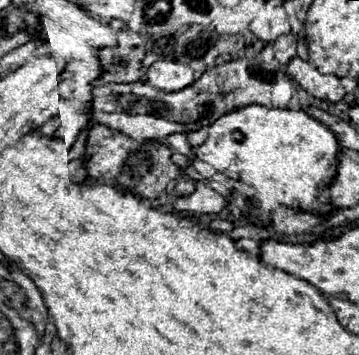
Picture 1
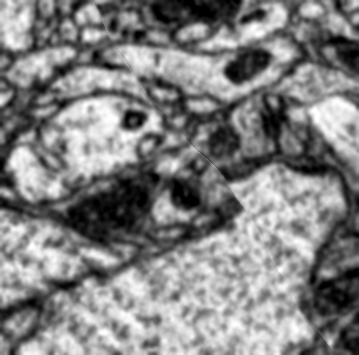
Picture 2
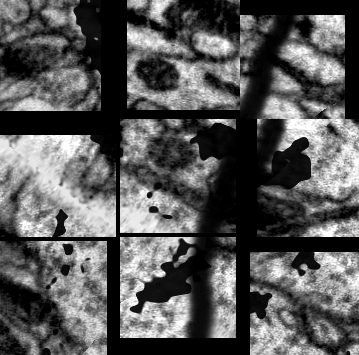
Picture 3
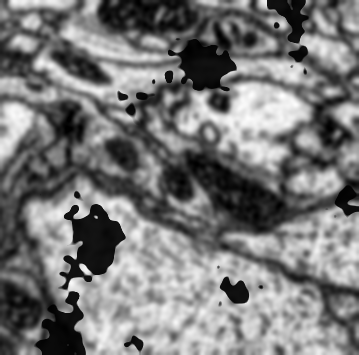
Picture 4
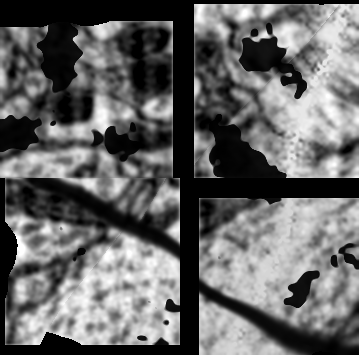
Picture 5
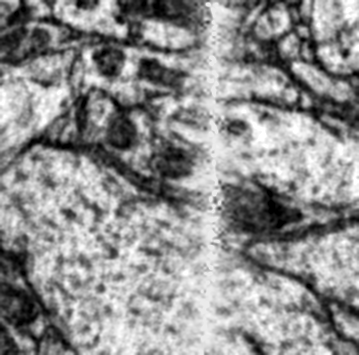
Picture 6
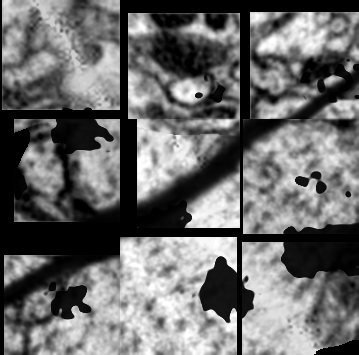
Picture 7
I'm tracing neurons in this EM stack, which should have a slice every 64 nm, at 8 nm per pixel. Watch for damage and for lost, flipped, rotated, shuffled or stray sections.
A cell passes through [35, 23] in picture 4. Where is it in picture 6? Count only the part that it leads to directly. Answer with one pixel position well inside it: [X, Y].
[37, 7]

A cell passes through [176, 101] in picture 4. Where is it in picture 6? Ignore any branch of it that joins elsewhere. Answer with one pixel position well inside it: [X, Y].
[196, 102]

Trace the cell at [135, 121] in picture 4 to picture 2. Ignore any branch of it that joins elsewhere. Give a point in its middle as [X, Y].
[200, 108]

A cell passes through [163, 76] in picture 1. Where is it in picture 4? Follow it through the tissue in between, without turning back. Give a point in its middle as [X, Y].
[153, 41]

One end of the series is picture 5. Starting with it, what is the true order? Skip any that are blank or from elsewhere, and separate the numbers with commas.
5, 7, 1, 6, 3, 2, 4

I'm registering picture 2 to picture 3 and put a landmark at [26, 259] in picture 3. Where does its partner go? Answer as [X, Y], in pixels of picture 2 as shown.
[333, 253]

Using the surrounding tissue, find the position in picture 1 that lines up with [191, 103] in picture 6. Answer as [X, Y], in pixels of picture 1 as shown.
[194, 138]

